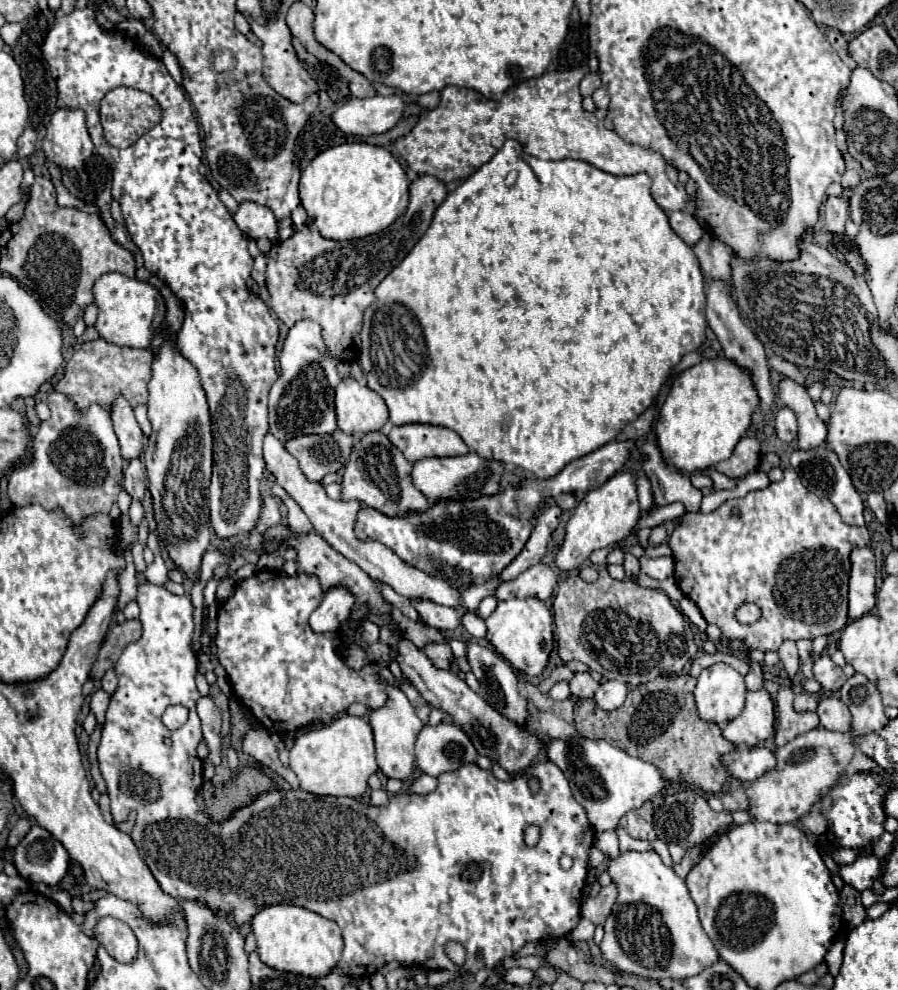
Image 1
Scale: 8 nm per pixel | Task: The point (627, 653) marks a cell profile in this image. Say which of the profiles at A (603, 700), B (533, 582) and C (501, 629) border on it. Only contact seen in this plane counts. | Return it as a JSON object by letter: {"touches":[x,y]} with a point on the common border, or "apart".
{"A":{"touches":[617,680]},"B":{"touches":[556,587]},"C":{"touches":[553,627]}}

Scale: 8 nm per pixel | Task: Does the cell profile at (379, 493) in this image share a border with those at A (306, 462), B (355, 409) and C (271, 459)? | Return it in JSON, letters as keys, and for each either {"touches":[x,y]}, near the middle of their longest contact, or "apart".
{"A":{"touches":[349,456]},"B":{"touches":[368,432]},"C":{"touches":[350,499]}}

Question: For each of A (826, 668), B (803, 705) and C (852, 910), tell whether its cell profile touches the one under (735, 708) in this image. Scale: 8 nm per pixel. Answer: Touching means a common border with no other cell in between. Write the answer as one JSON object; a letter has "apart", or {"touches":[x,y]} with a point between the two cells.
{"A":"apart","B":"apart","C":"apart"}

